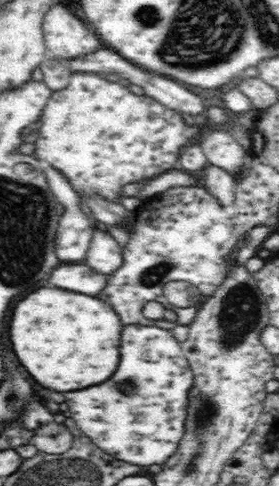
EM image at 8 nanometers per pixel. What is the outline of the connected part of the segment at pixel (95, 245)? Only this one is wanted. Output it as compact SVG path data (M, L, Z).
M94 229L83 264L108 277L123 266L122 250L123 248L109 232Z

